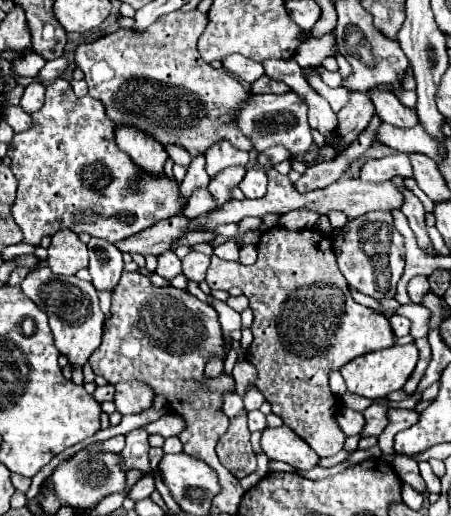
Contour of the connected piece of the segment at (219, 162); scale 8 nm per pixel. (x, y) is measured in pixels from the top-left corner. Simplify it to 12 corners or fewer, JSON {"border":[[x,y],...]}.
{"border":[[230,142],[206,150],[210,178],[230,166],[246,166],[248,152]]}

